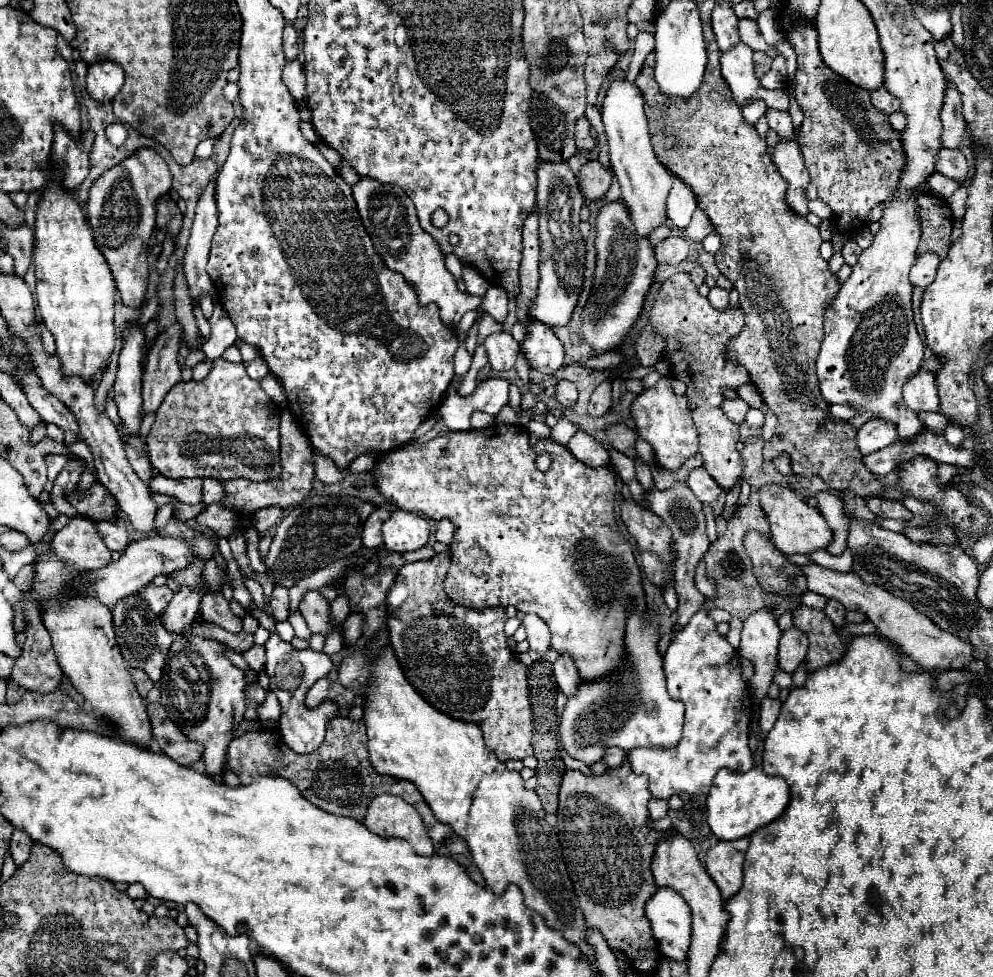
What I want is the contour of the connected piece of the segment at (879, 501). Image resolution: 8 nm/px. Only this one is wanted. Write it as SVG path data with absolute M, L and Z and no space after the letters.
M873 496L867 500L869 510L877 516L877 518L895 518L895 520L911 520L913 512L909 512L901 502L897 500L889 500L889 498L879 498Z

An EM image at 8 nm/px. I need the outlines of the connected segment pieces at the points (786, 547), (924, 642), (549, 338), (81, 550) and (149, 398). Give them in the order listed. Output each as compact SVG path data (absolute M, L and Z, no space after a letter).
M767 484L761 488L761 506L771 522L771 540L775 546L791 556L791 554L811 554L819 548L827 550L833 542L833 530L827 526L823 514L815 508L803 502L791 488L781 484Z
M817 564L805 566L803 572L807 576L809 590L813 590L825 598L839 600L847 610L863 612L881 634L885 634L889 640L895 640L899 644L899 648L921 668L925 668L925 670L965 668L965 664L969 664L973 660L973 650L967 642L961 642L961 638L957 638L955 634L941 632L941 628L933 626L933 622L929 622L929 618L925 618L925 614L913 610L913 604L889 594L887 590L883 590L877 584L865 584L861 578L857 578L855 572L841 574L841 572L833 572L829 568L823 568Z
M533 322L529 326L521 350L527 354L529 364L543 374L555 372L563 364L565 356L563 342L543 322Z
M75 514L73 520L53 536L51 550L75 570L95 570L111 562L111 552L95 532L93 522L81 514Z
M179 324L161 330L157 342L147 352L147 364L143 370L143 416L153 414L163 402L165 394L181 382L181 368L177 362L177 350L183 332Z

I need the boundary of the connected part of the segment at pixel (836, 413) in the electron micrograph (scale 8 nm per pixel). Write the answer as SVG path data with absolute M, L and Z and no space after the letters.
M831 404L831 406L829 406L829 414L831 414L833 418L839 418L839 420L849 420L849 418L853 418L857 412L855 412L853 408L849 408L849 406L843 406L843 404Z

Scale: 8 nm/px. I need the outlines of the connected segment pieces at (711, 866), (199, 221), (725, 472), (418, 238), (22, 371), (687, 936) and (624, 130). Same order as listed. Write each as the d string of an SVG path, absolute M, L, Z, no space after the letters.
M741 838L733 842L717 842L707 852L707 872L721 890L723 900L729 900L733 894L737 894L743 882L743 860L747 848L749 838Z
M211 178L209 186L205 186L205 190L201 192L201 198L197 200L195 220L191 226L189 244L183 258L185 276L187 276L187 284L189 284L193 300L199 300L199 296L207 292L217 302L215 286L209 274L205 272L215 228L217 228L217 202L215 202L215 178Z
M677 272L661 284L649 312L649 324L667 344L665 358L671 362L671 374L681 374L679 380L687 384L685 396L697 428L699 454L705 460L705 468L723 490L729 490L741 478L743 460L735 448L739 442L739 426L727 420L721 410L721 402L725 400L723 390L737 390L739 386L747 384L749 374L743 366L725 362L723 348L725 342L743 328L743 310L741 306L727 306L725 310L713 308L711 302L697 292L691 276L687 272Z
M359 178L359 182L355 182L351 190L357 202L359 216L367 234L373 240L375 250L381 254L381 258L391 270L401 272L405 280L415 286L421 304L435 302L441 310L441 320L451 326L457 326L465 312L477 310L481 298L473 298L471 294L459 292L453 274L445 266L445 256L441 254L441 248L431 238L431 234L421 230L413 202L399 186L387 184L385 192L385 184L377 182L375 178Z
M25 362L17 364L19 370L19 380L21 380L21 388L25 392L25 396L29 398L29 404L37 410L37 414L41 416L43 422L51 422L55 426L59 426L63 432L73 432L79 434L79 422L75 418L75 414L71 410L67 410L67 406L55 398L53 394L49 394L39 378L27 370Z
M657 888L645 902L645 914L663 956L673 960L687 958L691 942L691 910L673 888Z
M625 76L611 80L601 116L609 140L611 168L615 170L615 176L621 184L621 200L629 208L637 234L649 236L657 226L665 224L665 200L675 176L657 160L653 152L649 124L645 118L645 98L641 90L637 90L635 82L627 80Z

